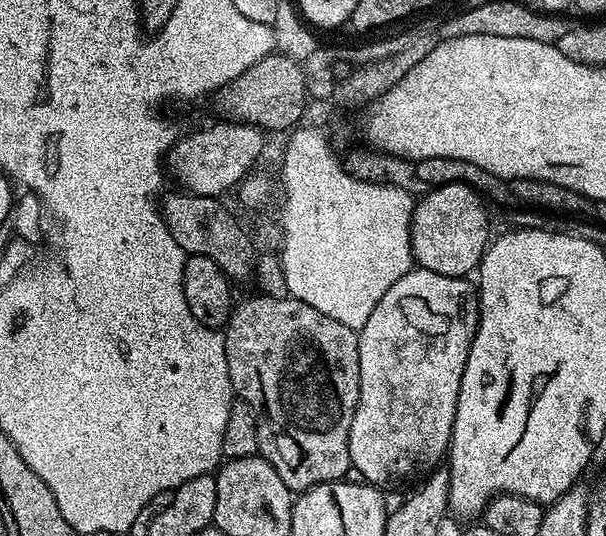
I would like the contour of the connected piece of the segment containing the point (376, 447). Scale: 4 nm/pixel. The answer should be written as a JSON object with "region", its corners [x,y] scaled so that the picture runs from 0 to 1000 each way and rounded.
{"region":[[[682,500],[637,543],[637,552],[624,560],[624,575],[611,582],[611,597],[591,618],[591,694],[594,696],[594,744],[584,769],[584,784],[578,791],[578,858],[579,875],[589,877],[602,901],[622,910],[634,910],[639,899],[660,899],[665,892],[686,892],[705,886],[734,860],[739,836],[746,830],[746,800],[749,776],[756,761],[756,731],[762,724],[762,694],[769,694],[769,672],[776,664],[776,642],[785,625],[792,603],[792,550],[787,535],[772,528],[771,517],[738,519],[723,507]]]}

